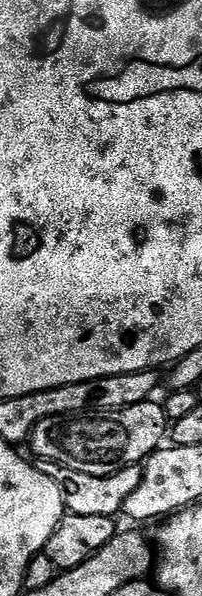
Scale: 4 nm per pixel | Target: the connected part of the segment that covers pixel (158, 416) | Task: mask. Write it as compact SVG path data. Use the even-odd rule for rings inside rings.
M147 400L136 404L135 406L129 406L123 410L87 410L84 414L61 414L60 416L48 416L44 420L40 420L28 439L28 446L31 446L35 450L35 455L38 458L47 458L52 460L56 464L60 464L64 468L72 468L76 472L88 472L92 476L108 476L112 472L116 472L120 468L125 466L137 466L143 460L150 457L155 450L159 449L163 445L162 437L167 437L168 434L168 419L166 416L166 407L161 401L154 402L155 400Z

